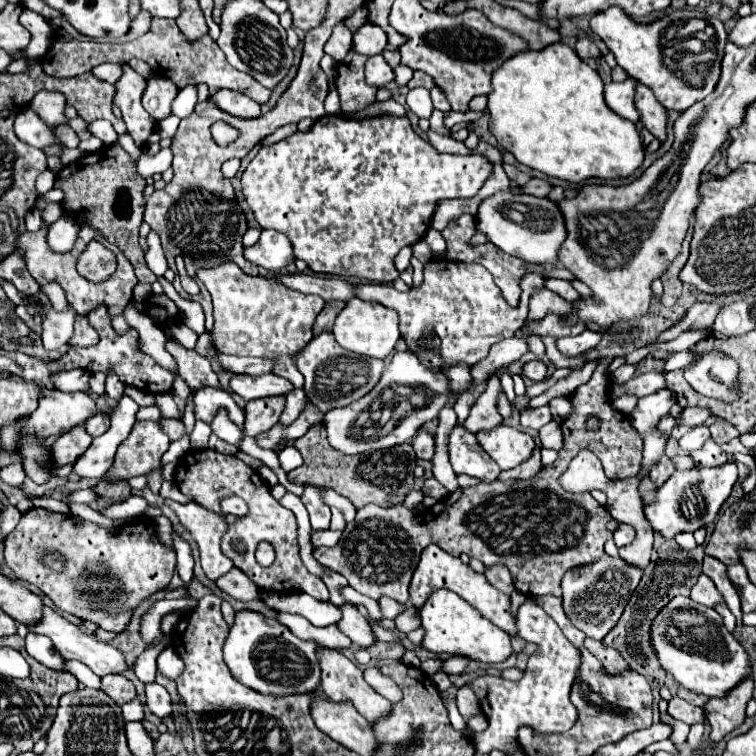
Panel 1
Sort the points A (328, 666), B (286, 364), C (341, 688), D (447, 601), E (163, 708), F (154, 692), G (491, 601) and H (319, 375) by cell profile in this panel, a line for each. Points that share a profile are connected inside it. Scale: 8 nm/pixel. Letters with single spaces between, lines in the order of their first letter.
A C
B
D
E F
G
H

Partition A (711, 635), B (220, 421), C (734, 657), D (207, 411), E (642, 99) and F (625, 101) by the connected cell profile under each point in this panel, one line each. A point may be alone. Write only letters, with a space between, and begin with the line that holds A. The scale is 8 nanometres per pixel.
A C
B
D
E
F

